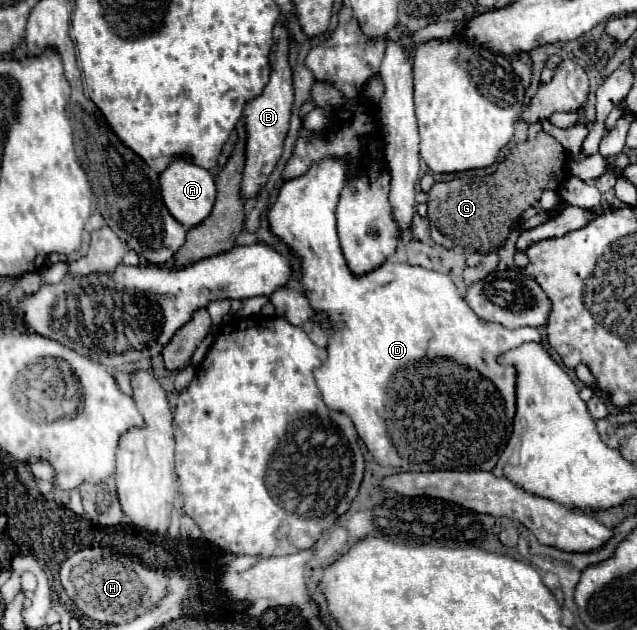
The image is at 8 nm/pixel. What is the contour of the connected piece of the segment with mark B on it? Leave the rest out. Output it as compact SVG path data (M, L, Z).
M277 22L273 28L273 50L271 50L271 78L263 92L247 102L243 120L247 126L247 162L243 170L243 198L253 198L265 186L269 174L273 172L281 150L283 140L289 130L293 106L293 80L291 80L291 66L289 66L289 32L283 22Z

